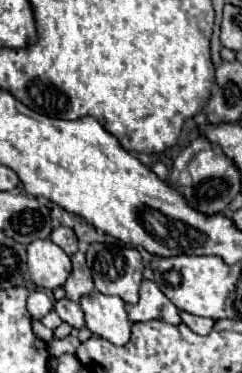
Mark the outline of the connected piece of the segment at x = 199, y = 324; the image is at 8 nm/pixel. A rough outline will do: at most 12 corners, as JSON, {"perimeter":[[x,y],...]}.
{"perimeter":[[181,311],[181,321],[197,335],[209,335],[215,321]]}

